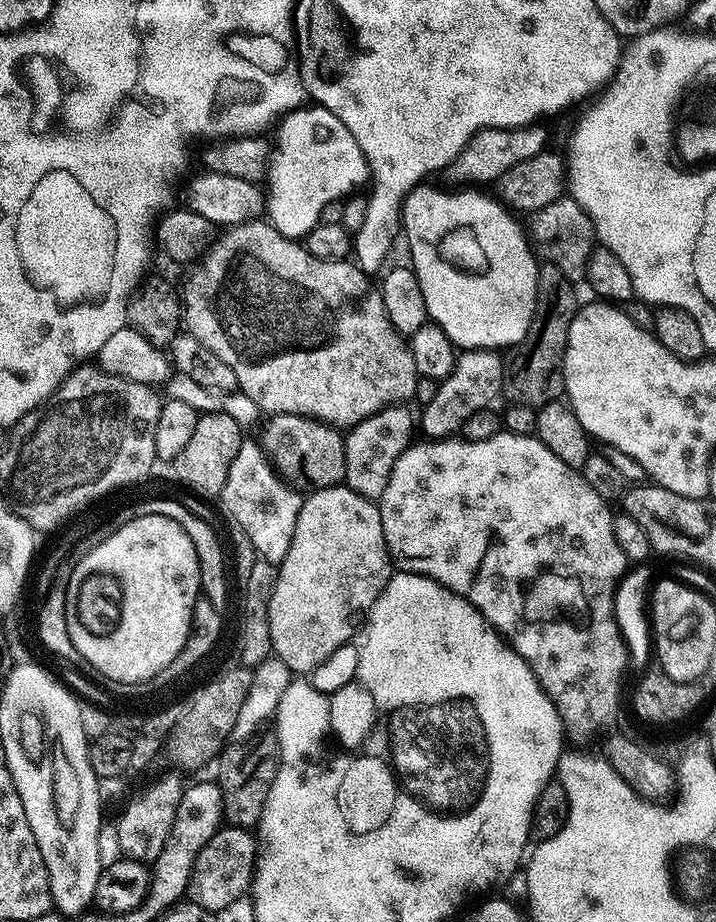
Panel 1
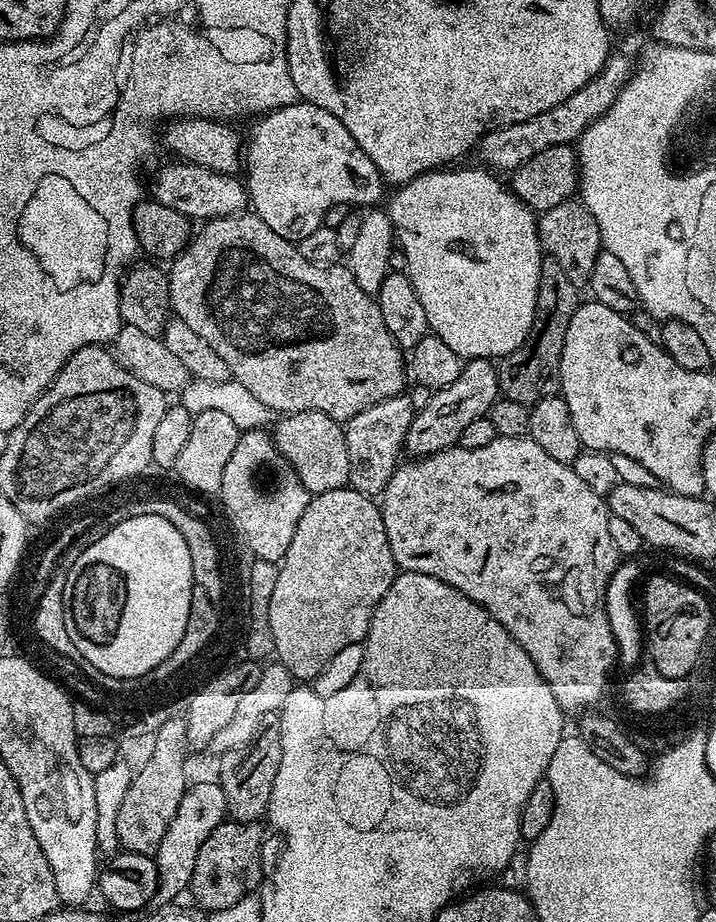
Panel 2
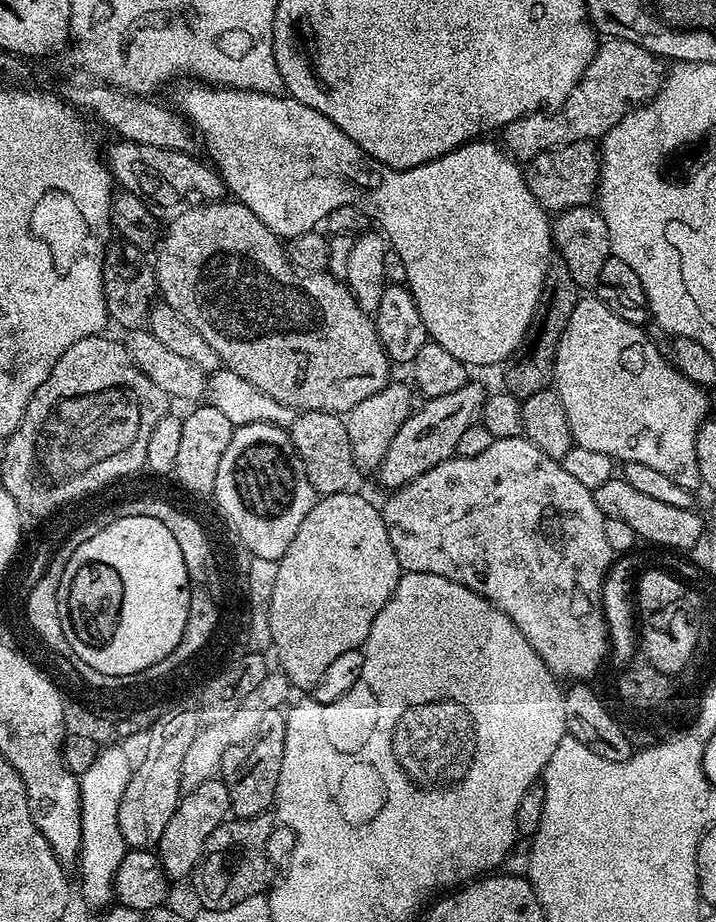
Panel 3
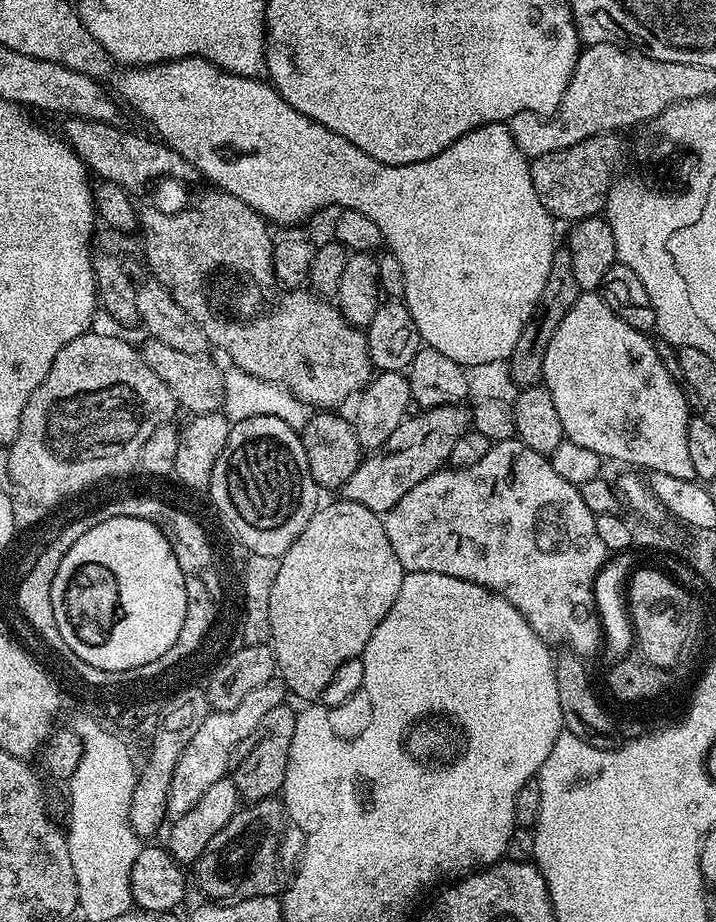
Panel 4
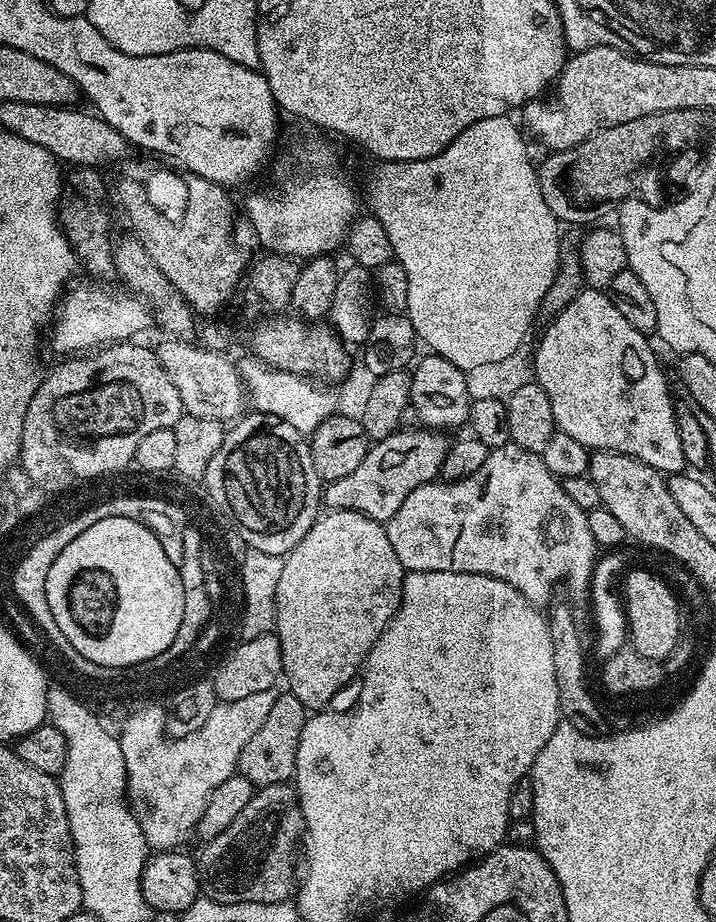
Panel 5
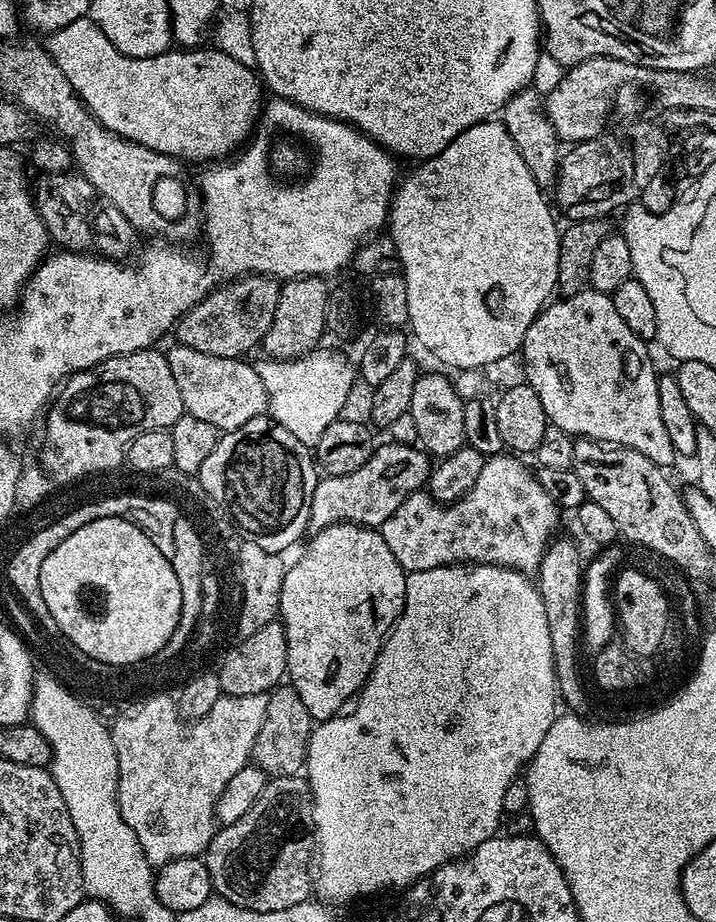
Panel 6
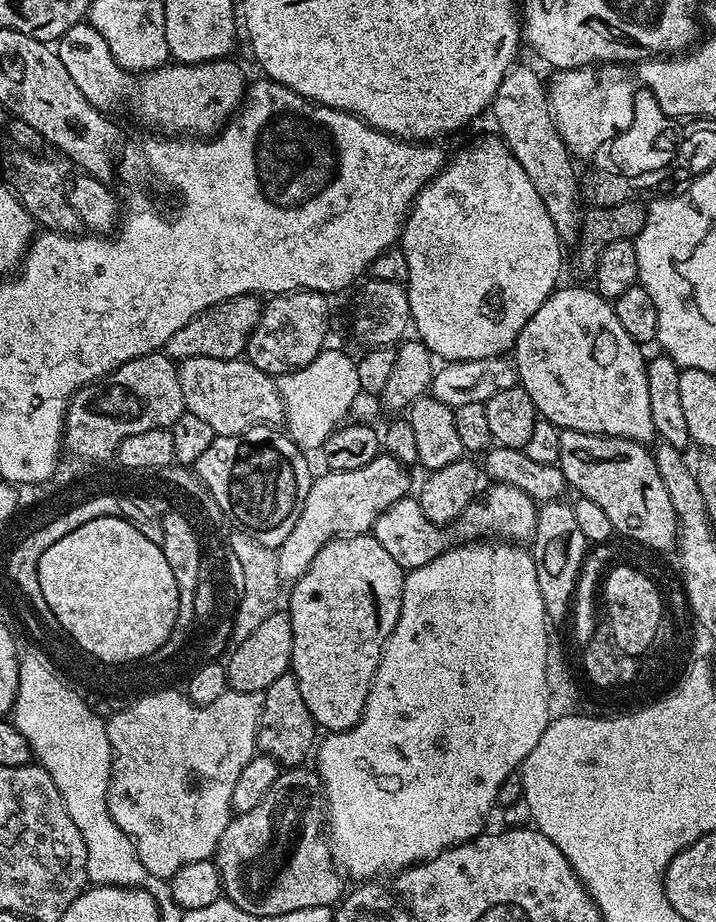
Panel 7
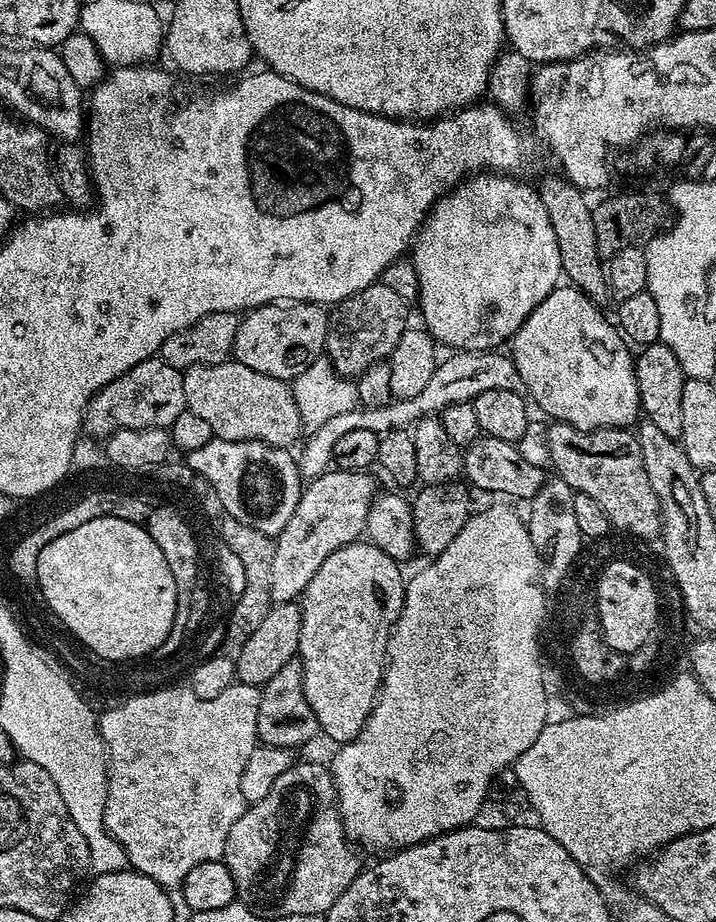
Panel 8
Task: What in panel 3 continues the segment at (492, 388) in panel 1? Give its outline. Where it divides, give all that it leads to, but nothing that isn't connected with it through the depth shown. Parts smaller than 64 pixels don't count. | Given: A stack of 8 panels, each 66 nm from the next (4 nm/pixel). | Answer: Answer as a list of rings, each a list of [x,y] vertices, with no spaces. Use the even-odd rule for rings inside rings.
[[[475,382],[463,384],[451,394],[428,398],[423,408],[412,413],[406,422],[402,422],[402,426],[398,426],[398,434],[394,434],[394,442],[390,442],[390,450],[386,450],[378,469],[381,482],[388,490],[395,490],[426,474],[426,470],[432,470],[438,466],[438,462],[452,459],[456,455],[460,436],[479,421],[485,399],[486,391]]]

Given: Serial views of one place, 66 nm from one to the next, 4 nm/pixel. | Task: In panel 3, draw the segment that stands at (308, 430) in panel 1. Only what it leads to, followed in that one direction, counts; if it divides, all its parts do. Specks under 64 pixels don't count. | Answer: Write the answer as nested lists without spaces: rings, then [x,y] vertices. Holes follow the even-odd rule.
[[[300,412],[290,427],[290,435],[302,466],[306,466],[306,478],[320,496],[347,492],[353,487],[352,479],[358,476],[354,466],[354,454],[350,450],[348,425],[335,412]]]

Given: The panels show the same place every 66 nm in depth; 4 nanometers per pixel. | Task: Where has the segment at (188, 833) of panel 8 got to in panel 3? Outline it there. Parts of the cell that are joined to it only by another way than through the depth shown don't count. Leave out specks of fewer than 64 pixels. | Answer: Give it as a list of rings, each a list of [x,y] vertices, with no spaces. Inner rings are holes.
[[[269,670],[266,678],[262,678],[262,682],[258,682],[258,686],[254,686],[254,690],[247,695],[247,701],[242,702],[242,706],[238,706],[238,710],[234,710],[234,714],[230,714],[230,718],[226,718],[218,726],[211,727],[204,736],[190,742],[190,750],[186,750],[186,762],[182,762],[180,771],[181,789],[187,790],[194,786],[202,786],[202,782],[213,779],[220,771],[222,754],[226,754],[226,750],[230,750],[230,746],[241,744],[243,740],[250,738],[260,729],[260,723],[264,721],[269,710],[283,709],[289,703],[288,695],[293,695],[293,692],[293,686],[284,672]]]

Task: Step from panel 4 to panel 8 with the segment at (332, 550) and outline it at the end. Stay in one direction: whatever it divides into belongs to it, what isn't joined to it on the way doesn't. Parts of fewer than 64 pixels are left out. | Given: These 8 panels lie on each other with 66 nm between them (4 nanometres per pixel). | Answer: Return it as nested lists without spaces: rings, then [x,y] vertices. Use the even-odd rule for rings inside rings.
[[[370,542],[347,544],[334,550],[334,554],[318,566],[318,574],[310,578],[299,597],[302,638],[298,658],[302,662],[306,702],[310,702],[310,710],[314,710],[320,732],[328,735],[333,745],[339,746],[354,739],[376,703],[388,658],[388,639],[404,605],[406,576],[400,573],[400,568],[397,560]]]

